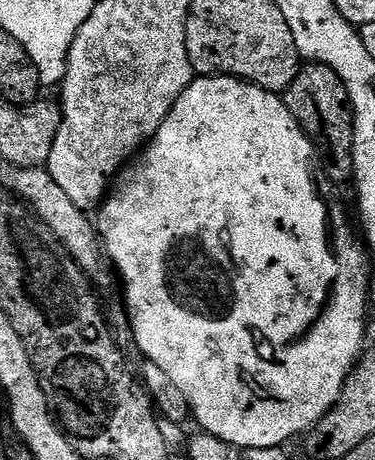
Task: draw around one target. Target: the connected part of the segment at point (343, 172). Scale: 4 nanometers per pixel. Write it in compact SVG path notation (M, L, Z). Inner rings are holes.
M304 64L282 98L293 119L297 119L297 123L315 145L326 180L350 182L355 176L355 112L351 109L349 91L337 71L327 65Z

